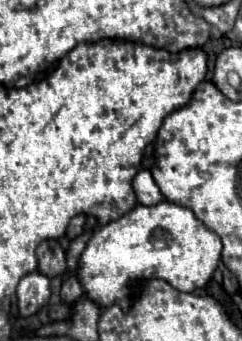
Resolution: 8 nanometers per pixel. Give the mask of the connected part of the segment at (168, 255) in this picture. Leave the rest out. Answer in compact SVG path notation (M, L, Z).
M162 200L154 206L138 204L118 220L94 230L78 260L78 278L84 294L98 306L120 304L126 312L130 306L132 284L138 280L162 278L180 292L194 292L210 282L220 264L222 246L204 240L204 224L192 210Z

